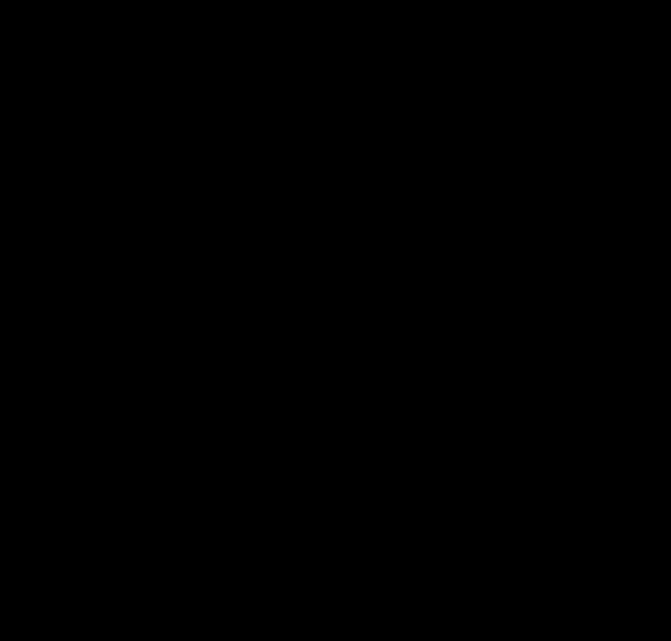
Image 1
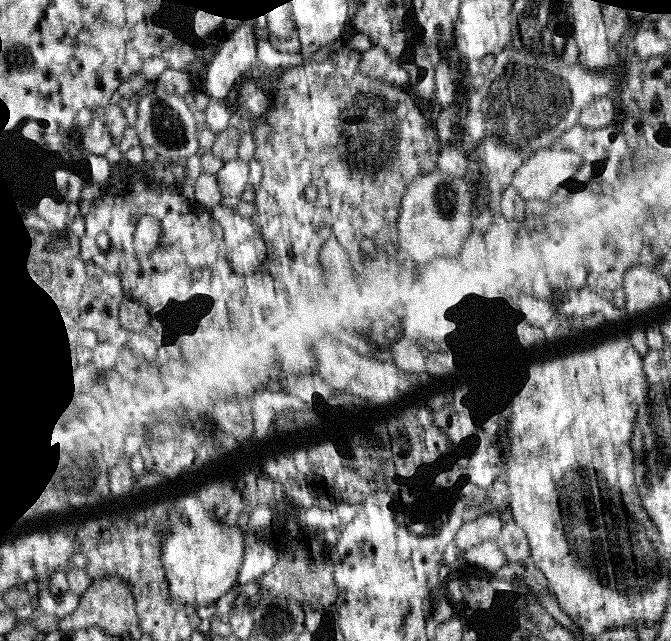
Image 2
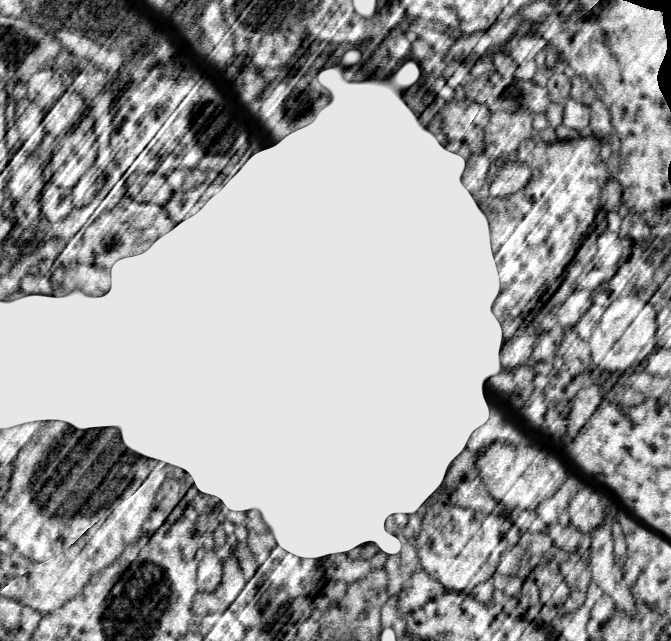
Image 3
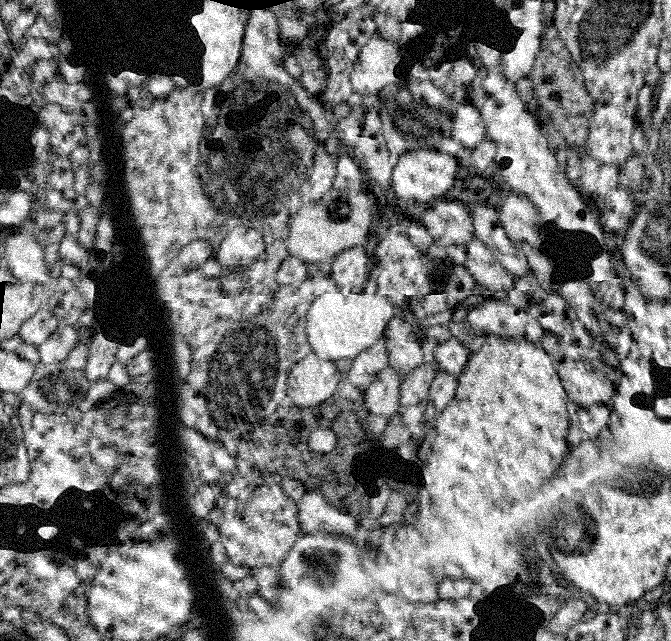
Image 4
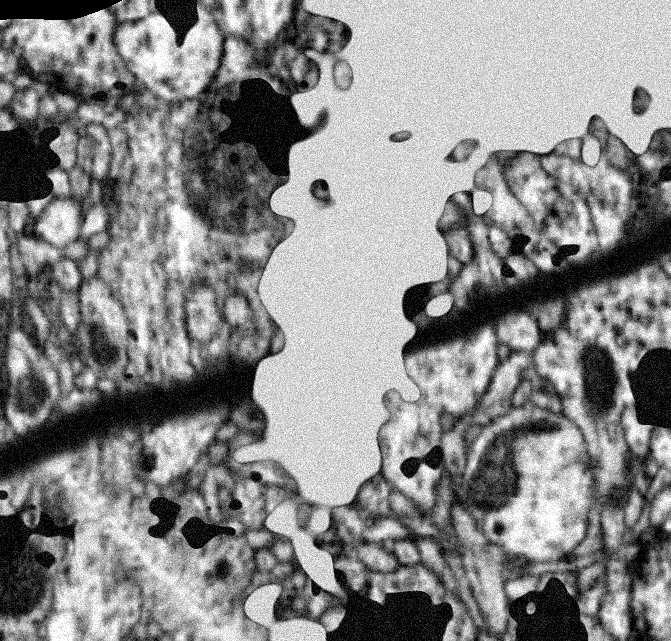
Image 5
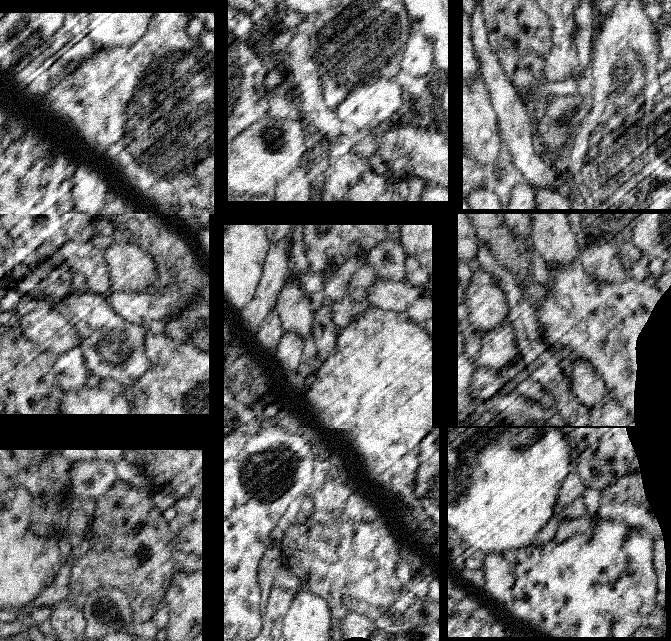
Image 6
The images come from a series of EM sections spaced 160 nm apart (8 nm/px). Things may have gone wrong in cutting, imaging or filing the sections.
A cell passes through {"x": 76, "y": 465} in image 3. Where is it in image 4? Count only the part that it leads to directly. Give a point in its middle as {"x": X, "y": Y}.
{"x": 504, "y": 433}

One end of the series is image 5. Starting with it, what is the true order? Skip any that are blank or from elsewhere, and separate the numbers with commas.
5, 4, 6, 2, 3

